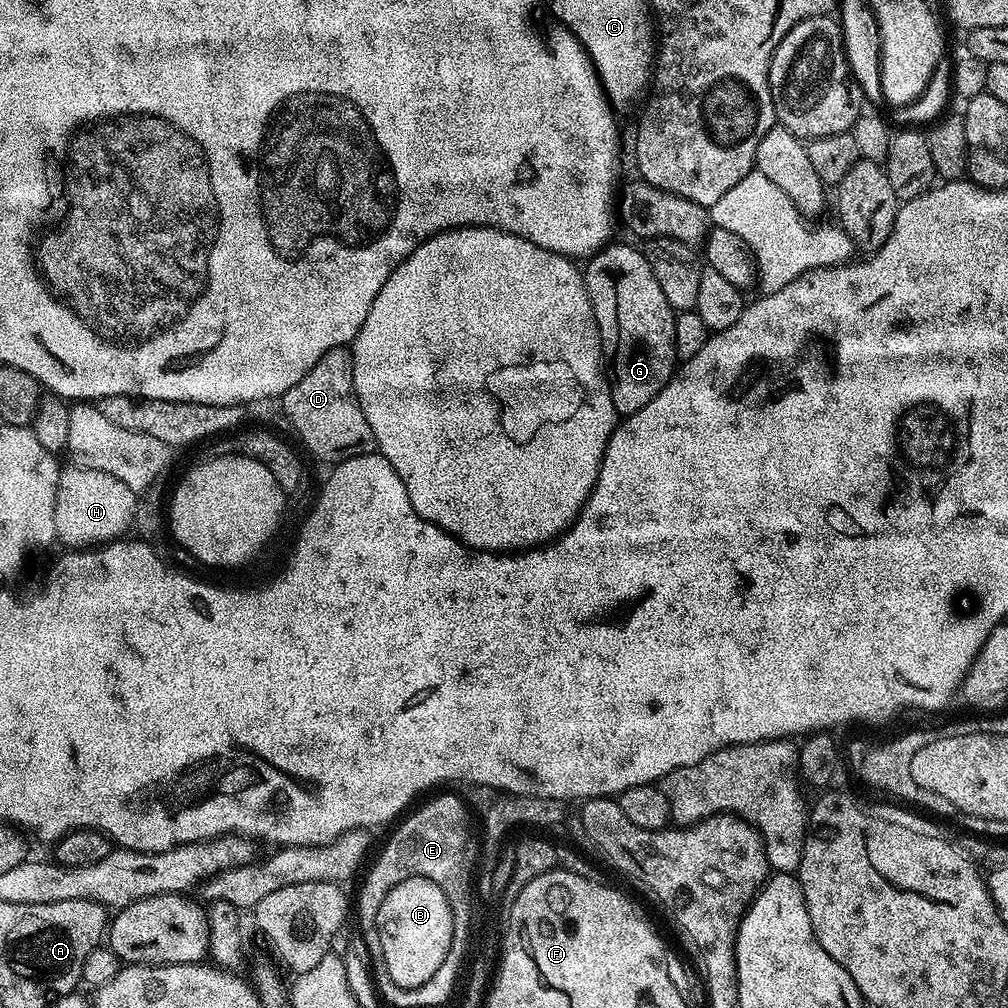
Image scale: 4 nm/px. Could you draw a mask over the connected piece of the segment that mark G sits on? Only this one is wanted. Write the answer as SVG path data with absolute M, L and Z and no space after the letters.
M609 243L587 261L584 285L600 331L600 350L617 417L642 410L670 382L678 367L674 346L676 312L666 302L650 262L639 247Z

